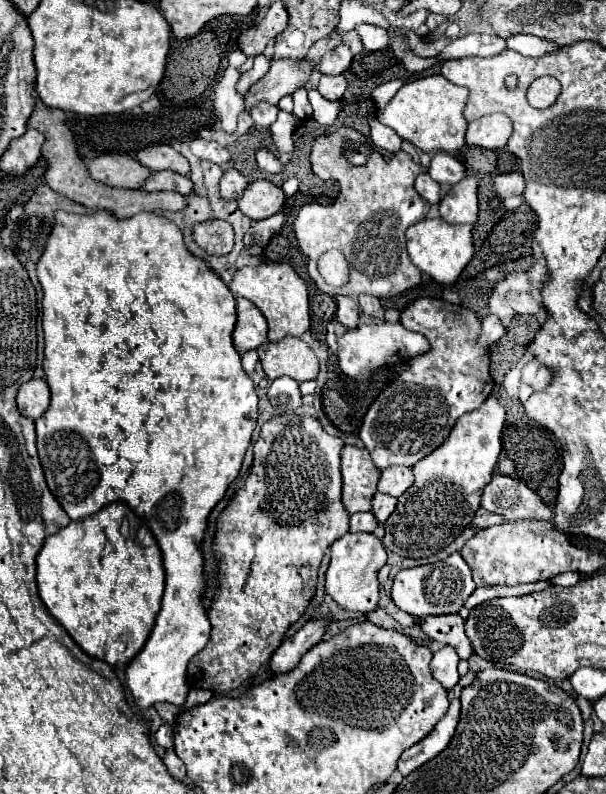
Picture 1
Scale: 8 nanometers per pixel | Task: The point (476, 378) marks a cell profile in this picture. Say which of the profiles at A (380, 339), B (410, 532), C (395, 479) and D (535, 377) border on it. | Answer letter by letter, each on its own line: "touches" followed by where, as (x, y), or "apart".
A: touches (422, 334)
B: touches (450, 431)
C: touches (396, 464)
D: apart

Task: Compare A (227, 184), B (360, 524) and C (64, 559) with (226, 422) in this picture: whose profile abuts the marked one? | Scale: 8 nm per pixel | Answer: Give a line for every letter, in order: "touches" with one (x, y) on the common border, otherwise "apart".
A: apart
B: apart
C: touches (161, 560)

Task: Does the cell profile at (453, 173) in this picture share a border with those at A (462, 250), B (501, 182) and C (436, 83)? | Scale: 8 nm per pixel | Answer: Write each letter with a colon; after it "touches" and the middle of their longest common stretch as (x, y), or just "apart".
A: apart
B: apart
C: touches (445, 151)

